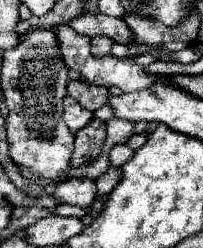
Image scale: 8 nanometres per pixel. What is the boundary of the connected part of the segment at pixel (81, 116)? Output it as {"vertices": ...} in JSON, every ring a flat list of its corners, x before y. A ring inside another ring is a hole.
{"vertices":[[66,95,64,97,64,119,66,119,66,125,70,127,70,131,76,133,84,125,88,125,88,121,92,119,92,113,86,111,84,107,80,107,70,95]]}

